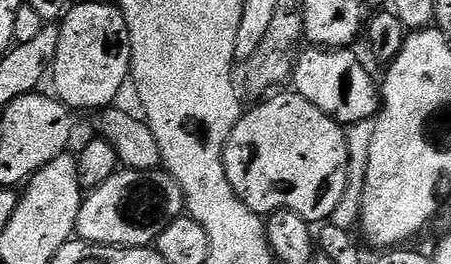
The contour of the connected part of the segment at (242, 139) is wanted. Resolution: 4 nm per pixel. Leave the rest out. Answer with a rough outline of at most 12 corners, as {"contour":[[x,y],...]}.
{"contour":[[298,92],[248,107],[223,151],[258,216],[330,221],[344,125]]}

